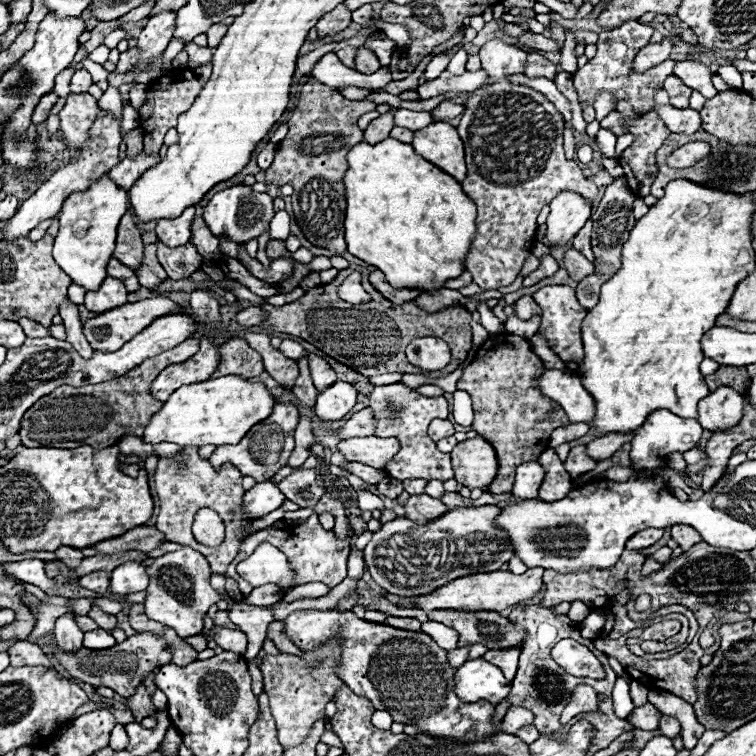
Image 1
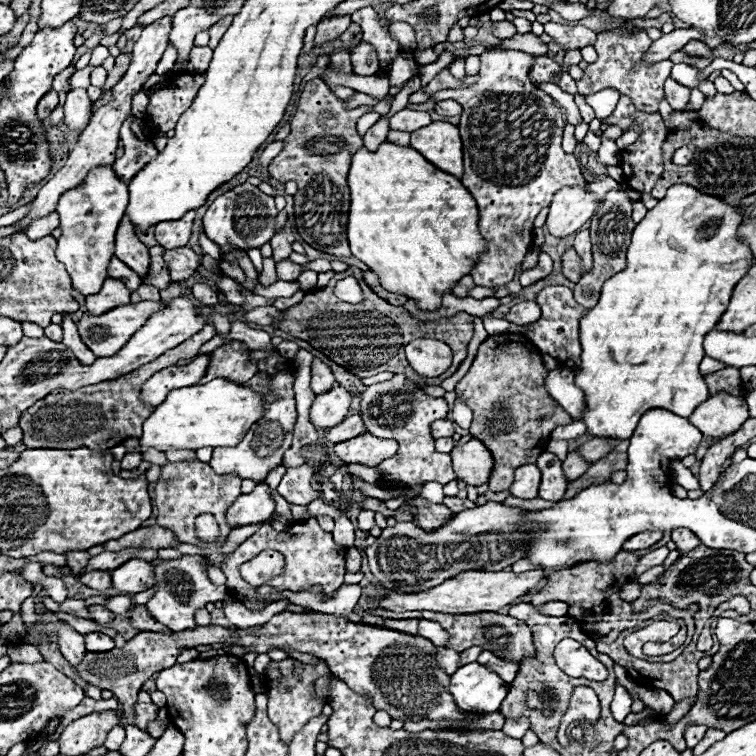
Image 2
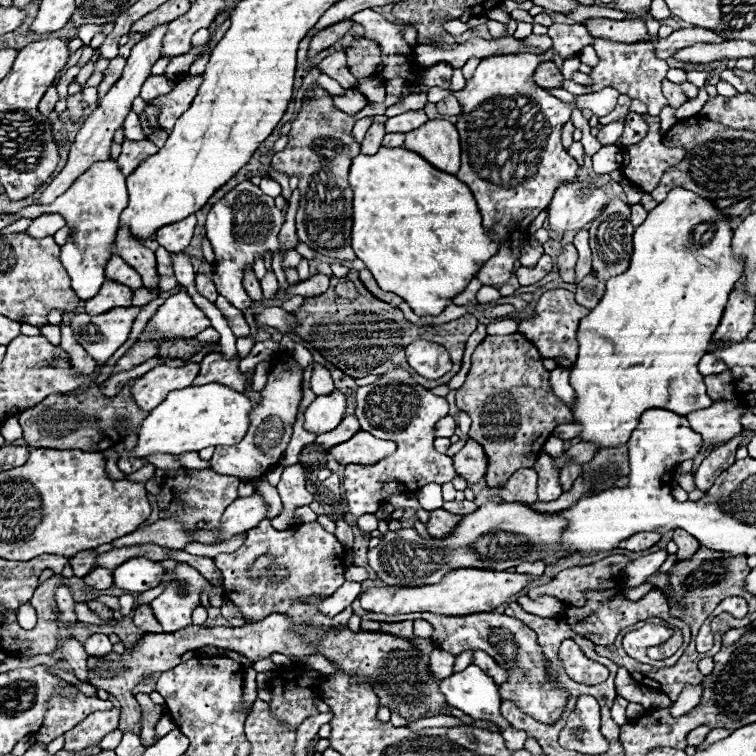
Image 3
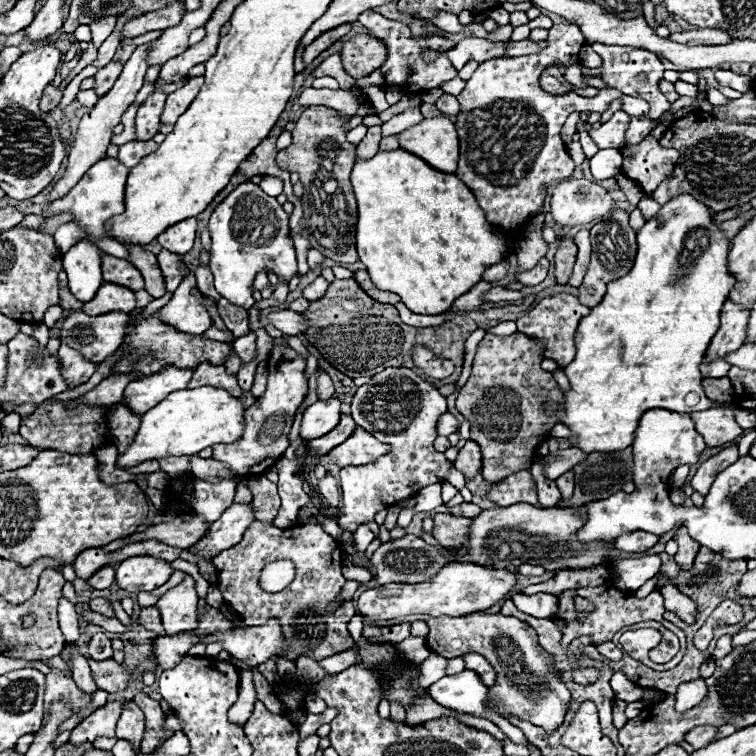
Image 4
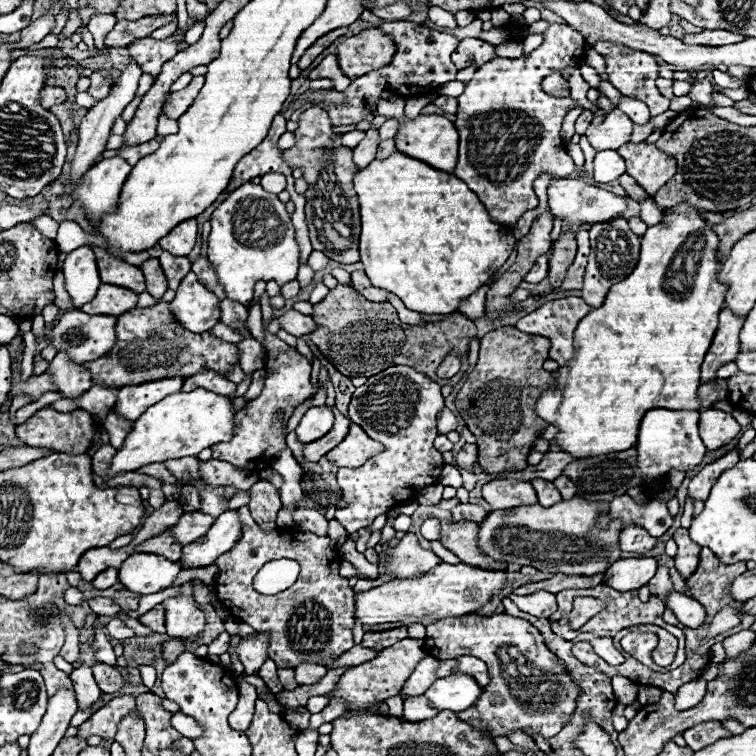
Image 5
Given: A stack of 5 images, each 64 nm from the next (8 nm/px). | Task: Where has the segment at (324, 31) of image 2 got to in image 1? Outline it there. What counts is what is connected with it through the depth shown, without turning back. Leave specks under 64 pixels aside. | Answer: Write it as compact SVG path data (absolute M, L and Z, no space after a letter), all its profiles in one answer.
M338 4L332 12L324 14L324 16L318 20L318 24L316 24L318 36L320 36L320 38L322 38L322 36L332 36L332 34L348 28L348 24L352 22L352 20L350 20L350 14L352 14L352 12L350 12L348 8L344 8L344 4Z

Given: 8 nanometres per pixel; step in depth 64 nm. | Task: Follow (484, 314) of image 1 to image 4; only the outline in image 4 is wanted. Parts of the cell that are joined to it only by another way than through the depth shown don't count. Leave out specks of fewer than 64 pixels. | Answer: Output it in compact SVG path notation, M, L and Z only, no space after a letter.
M514 321L500 322L497 326L491 328L488 332L501 336L511 335L517 332L516 322Z

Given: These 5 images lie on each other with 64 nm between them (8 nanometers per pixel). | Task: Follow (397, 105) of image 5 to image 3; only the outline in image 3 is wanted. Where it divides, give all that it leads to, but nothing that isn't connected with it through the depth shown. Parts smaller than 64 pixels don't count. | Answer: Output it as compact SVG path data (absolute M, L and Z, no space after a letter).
M360 78L354 88L358 88L370 102L384 102L386 96L386 84L376 78Z

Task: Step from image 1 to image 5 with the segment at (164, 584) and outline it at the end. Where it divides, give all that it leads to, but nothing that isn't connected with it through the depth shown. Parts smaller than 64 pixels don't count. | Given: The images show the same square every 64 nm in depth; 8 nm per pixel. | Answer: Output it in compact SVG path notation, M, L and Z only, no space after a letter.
M192 582L180 586L180 596L166 598L166 634L172 638L190 638L204 630L204 614L196 608Z

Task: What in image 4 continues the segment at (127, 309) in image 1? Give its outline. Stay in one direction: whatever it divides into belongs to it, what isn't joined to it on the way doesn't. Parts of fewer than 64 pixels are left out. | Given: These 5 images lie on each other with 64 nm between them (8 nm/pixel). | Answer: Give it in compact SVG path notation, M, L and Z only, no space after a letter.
M72 312L60 330L60 340L80 350L86 360L104 362L124 342L130 314L108 312L100 316L88 316L84 312Z

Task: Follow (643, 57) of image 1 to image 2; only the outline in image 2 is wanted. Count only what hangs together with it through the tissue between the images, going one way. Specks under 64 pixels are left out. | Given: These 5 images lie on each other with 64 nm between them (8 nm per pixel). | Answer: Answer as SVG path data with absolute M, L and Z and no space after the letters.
M680 28L680 30L672 30L670 34L664 34L662 38L658 38L656 42L652 42L652 46L644 52L644 62L652 64L652 62L660 62L670 58L672 52L684 48L690 40L700 40L702 32L696 28Z

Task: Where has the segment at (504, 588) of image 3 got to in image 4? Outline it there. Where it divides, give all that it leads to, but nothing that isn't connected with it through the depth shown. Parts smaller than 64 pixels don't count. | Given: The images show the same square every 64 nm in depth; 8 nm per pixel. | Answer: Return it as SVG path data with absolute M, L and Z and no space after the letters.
M446 564L436 578L420 584L384 584L370 588L360 594L358 610L362 616L372 620L400 618L408 614L428 614L428 616L466 616L474 612L484 612L486 608L498 604L516 588L516 574L508 570L492 570L476 564Z

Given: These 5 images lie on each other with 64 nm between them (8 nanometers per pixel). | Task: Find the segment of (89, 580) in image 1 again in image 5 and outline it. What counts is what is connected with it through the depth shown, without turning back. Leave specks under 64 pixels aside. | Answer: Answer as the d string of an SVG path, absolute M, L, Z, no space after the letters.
M108 568L104 572L100 572L94 580L92 580L92 586L98 588L98 590L106 590L110 586L114 586L118 582L118 570L116 568Z

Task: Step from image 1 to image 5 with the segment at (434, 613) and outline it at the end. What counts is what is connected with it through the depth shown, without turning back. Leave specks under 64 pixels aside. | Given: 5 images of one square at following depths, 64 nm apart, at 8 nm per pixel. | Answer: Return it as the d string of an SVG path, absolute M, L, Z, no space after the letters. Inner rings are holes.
M464 614L460 618L444 618L426 626L428 654L438 660L456 656L476 656L488 664L492 682L484 688L474 708L458 712L458 718L482 730L488 738L498 734L508 736L510 730L534 730L546 738L556 736L568 722L576 708L576 696L580 694L576 682L568 676L564 662L546 648L540 632L526 620L508 614L480 616ZM516 660L522 660L528 674L520 672Z

